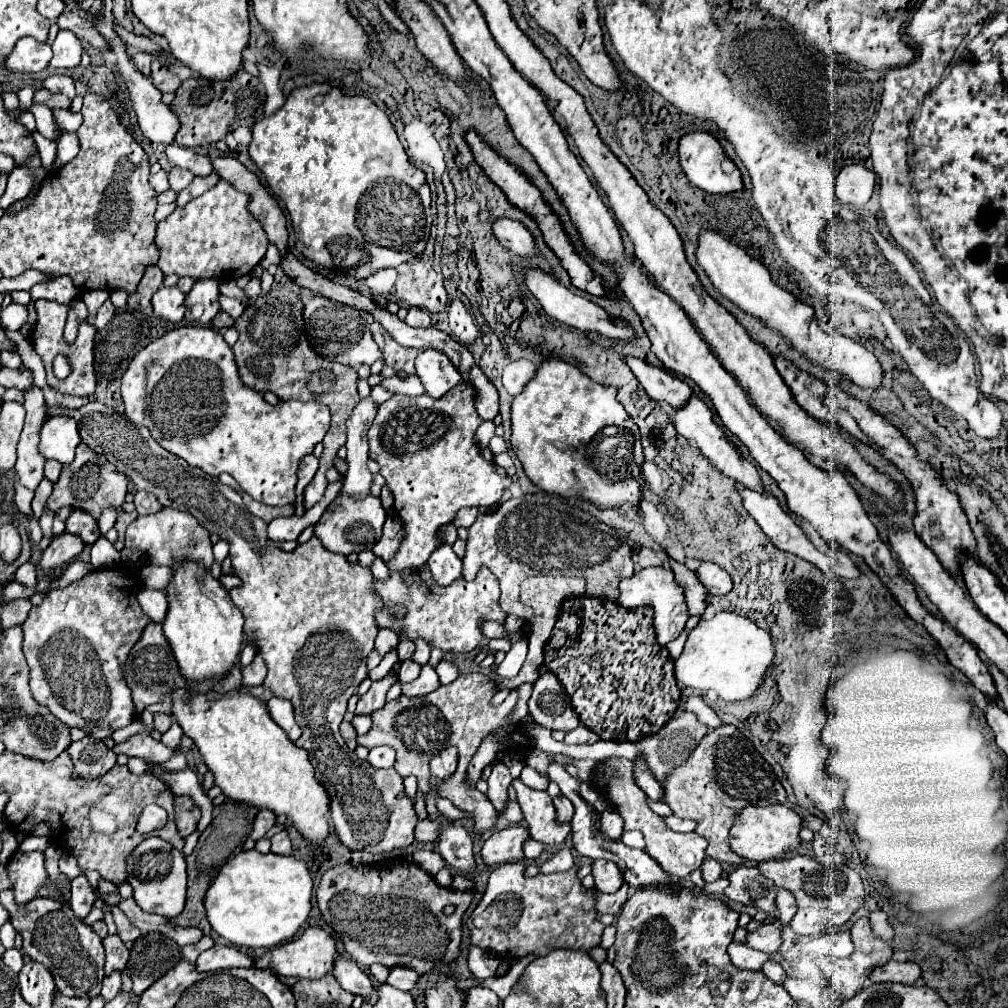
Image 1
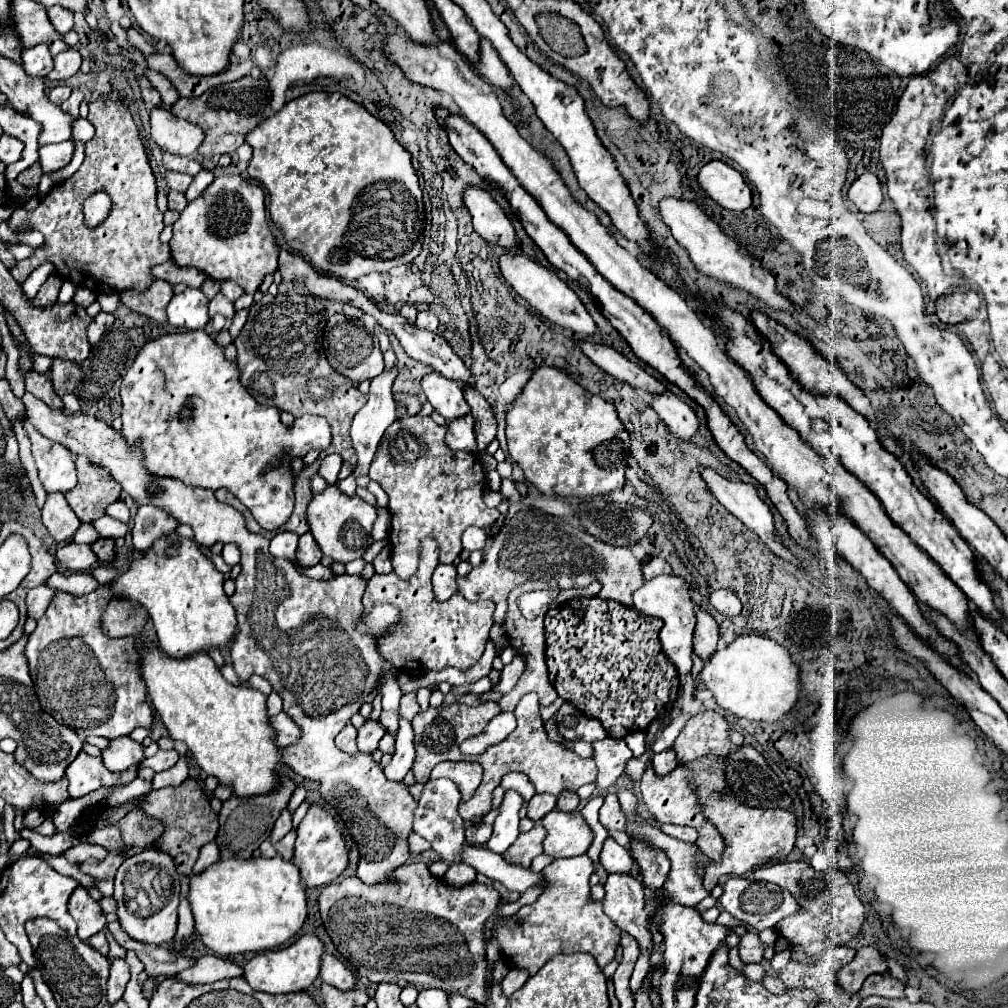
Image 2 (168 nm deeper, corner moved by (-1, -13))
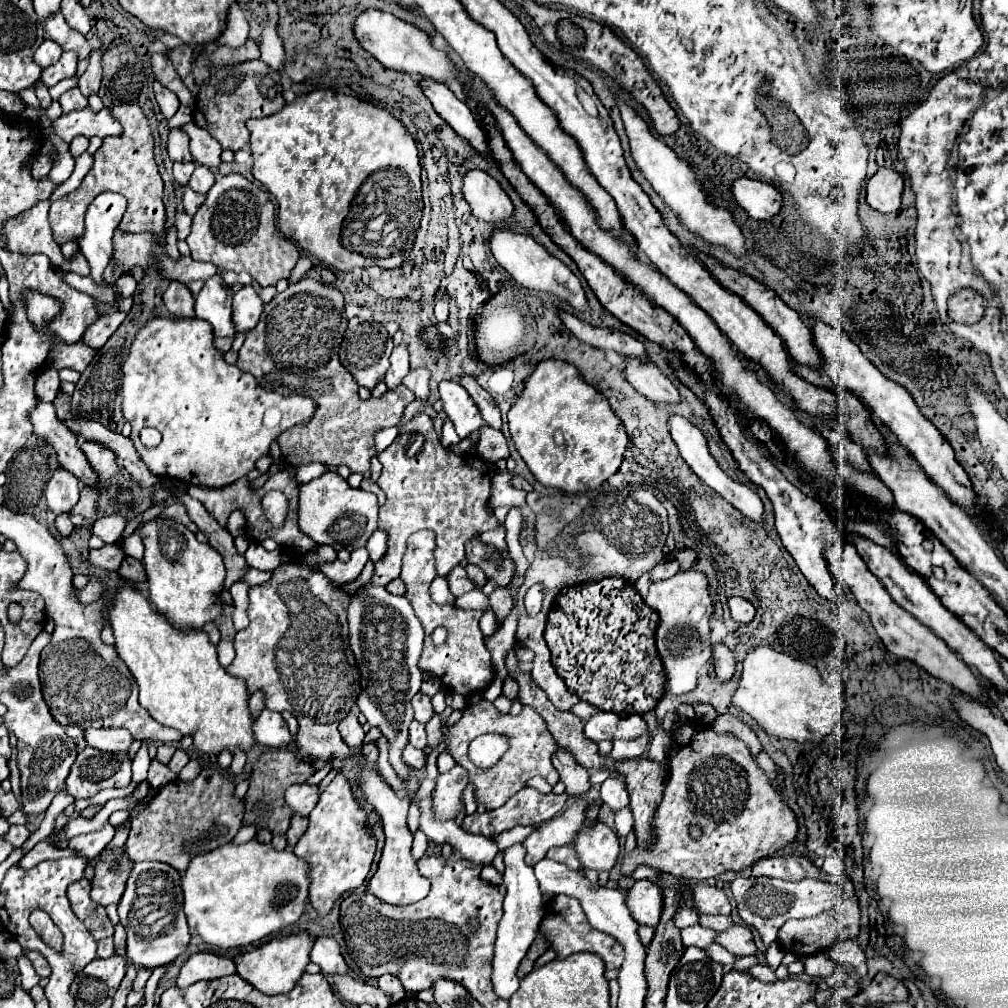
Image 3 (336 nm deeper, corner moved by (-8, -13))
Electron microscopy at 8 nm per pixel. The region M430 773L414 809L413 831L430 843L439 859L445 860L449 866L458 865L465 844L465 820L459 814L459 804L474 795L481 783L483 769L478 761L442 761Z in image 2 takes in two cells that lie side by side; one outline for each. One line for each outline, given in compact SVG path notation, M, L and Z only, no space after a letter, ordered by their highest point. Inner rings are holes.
M442 761L434 766L429 779L450 778L461 793L461 801L469 801L481 783L483 769L478 761Z
M450 778L429 779L423 785L422 796L414 809L413 831L430 843L439 859L445 860L449 866L458 865L465 844L465 820L459 814L460 789Z

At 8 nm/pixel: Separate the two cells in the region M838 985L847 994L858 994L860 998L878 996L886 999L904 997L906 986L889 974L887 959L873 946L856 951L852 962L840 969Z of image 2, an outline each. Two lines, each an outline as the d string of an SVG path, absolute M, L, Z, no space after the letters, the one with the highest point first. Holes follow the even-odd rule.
M873 946L862 947L856 951L852 962L843 966L838 974L838 985L847 994L858 994L860 987L871 974L889 973L889 966L884 955Z
M889 973L871 974L860 987L858 996L869 998L878 996L886 999L899 999L904 997L905 984L894 978Z

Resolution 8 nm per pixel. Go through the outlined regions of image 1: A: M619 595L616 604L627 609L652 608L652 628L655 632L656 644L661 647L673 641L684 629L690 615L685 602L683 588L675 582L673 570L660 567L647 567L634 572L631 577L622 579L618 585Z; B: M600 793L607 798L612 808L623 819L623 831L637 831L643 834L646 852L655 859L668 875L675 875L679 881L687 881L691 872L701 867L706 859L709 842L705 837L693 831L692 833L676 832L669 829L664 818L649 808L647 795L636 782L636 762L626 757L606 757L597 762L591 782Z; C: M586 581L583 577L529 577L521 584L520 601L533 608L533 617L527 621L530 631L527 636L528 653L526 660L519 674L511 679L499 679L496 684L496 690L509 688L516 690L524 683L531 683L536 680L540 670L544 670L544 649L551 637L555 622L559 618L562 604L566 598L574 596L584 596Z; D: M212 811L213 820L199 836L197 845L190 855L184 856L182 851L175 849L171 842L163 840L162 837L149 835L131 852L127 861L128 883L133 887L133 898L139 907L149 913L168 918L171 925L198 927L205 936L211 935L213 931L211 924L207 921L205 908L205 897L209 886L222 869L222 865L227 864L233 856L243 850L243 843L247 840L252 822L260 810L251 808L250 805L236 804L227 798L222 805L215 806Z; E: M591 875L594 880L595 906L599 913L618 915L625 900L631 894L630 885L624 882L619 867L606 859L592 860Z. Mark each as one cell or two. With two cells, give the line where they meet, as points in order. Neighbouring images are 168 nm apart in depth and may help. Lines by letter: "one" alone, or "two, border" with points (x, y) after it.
A: one
B: one
C: one
D: two, border (186, 856), (187, 887), (185, 889), (184, 906), (178, 915), (168, 918)
E: two, border (624, 883), (613, 892), (595, 890)

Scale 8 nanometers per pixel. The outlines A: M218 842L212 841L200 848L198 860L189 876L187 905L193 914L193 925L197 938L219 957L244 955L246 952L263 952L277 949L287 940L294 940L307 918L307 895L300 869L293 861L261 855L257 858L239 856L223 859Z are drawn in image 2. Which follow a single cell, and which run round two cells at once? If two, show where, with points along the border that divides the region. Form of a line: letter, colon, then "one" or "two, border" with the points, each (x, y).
A: two, border (221, 858), (204, 867), (198, 873), (193, 874)

